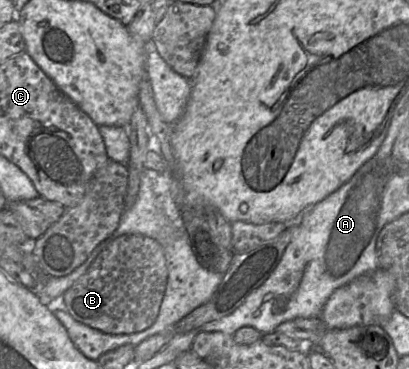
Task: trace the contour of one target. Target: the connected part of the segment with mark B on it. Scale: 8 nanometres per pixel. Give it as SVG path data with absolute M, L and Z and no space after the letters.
M124 234L113 240L92 262L89 269L64 294L65 311L91 328L107 334L143 331L155 321L167 283L167 266L162 246L150 237Z

